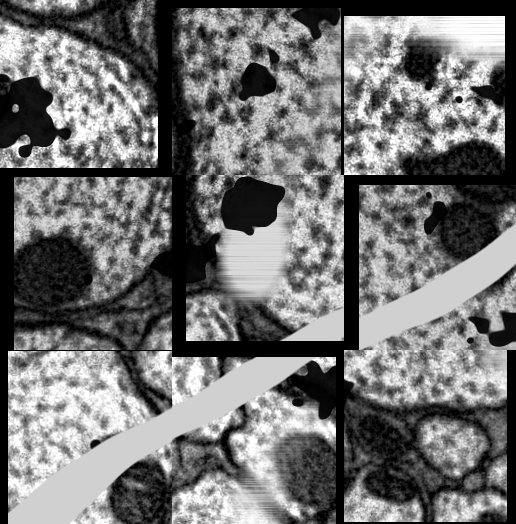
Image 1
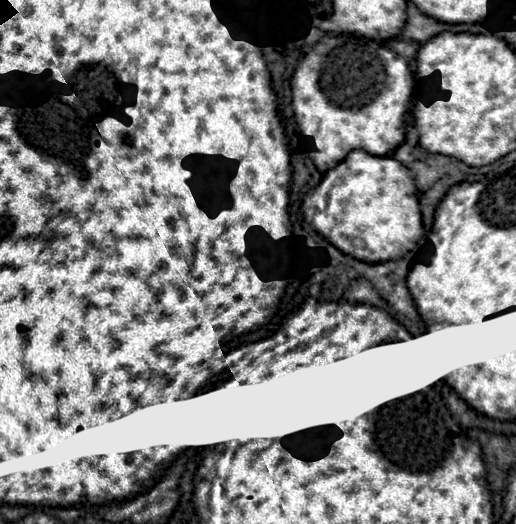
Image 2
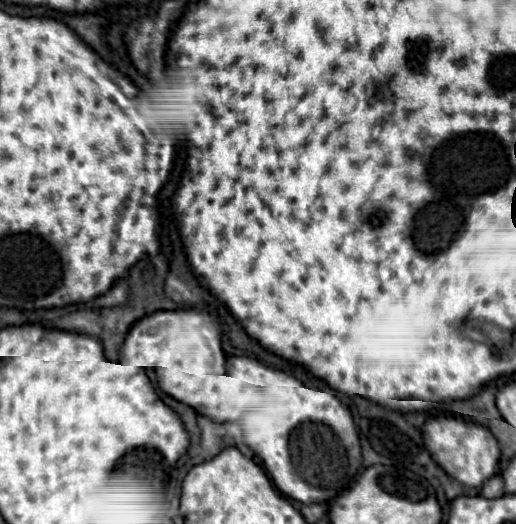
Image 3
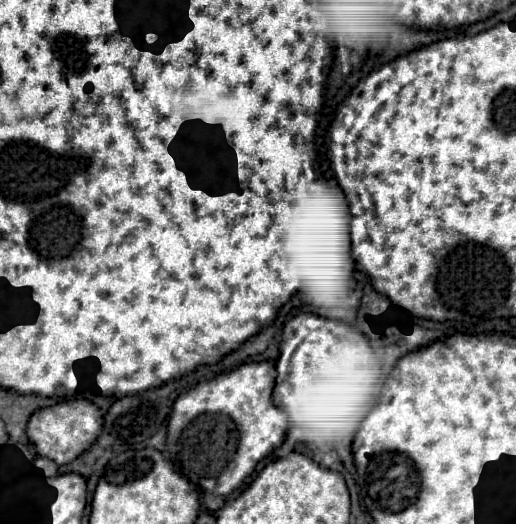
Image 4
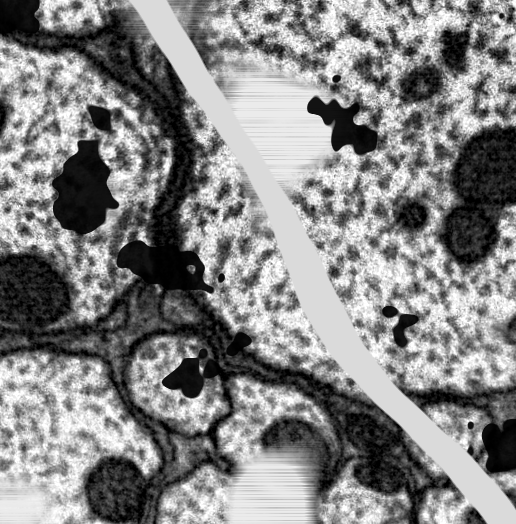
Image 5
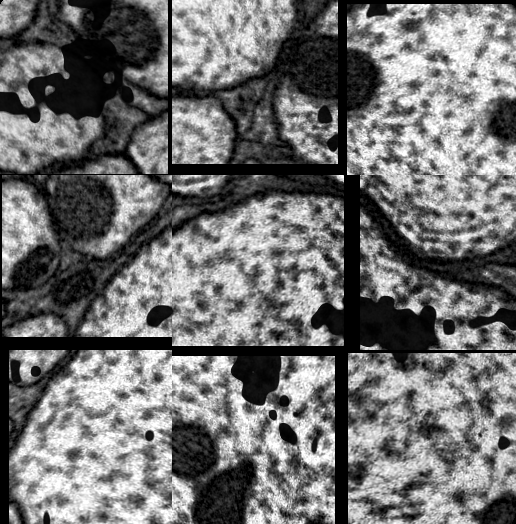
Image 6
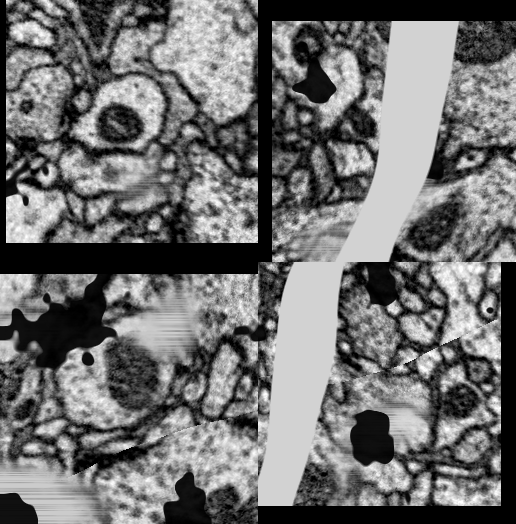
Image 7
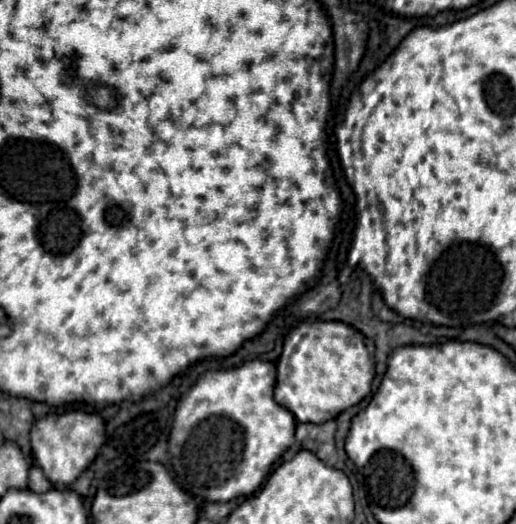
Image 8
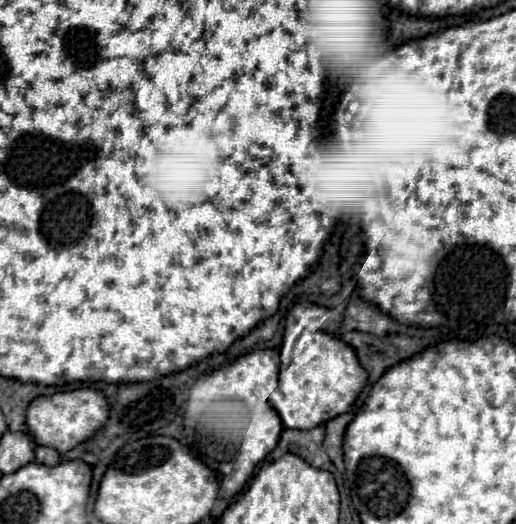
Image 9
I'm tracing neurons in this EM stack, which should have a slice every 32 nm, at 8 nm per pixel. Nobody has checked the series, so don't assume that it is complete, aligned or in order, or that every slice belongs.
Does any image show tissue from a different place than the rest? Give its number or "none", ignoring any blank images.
7

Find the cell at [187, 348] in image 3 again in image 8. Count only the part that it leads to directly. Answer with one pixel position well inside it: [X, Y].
[324, 367]

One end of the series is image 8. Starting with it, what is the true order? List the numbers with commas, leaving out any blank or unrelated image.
8, 5, 3, 2, 1, 4, 9, 6

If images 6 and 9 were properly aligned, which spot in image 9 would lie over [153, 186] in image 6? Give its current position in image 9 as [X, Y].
[272, 368]

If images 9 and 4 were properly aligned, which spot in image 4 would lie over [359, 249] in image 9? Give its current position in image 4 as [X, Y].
[351, 265]

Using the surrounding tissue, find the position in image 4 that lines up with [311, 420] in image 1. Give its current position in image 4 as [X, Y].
[206, 397]

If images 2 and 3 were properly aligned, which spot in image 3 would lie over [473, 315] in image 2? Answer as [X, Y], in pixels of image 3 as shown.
[55, 388]

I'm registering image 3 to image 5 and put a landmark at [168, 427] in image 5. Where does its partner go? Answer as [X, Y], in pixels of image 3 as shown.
[198, 411]

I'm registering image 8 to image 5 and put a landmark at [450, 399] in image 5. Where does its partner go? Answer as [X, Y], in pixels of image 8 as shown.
[71, 407]

